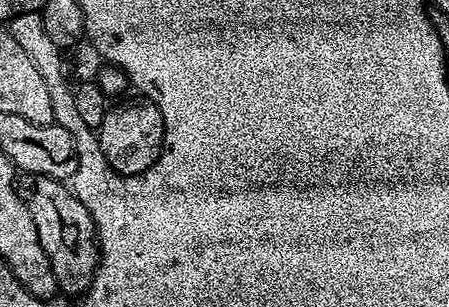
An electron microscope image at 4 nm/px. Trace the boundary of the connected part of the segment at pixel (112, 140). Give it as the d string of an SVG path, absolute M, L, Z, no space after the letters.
M141 96L135 102L122 102L119 106L111 105L98 129L98 143L108 160L108 164L118 174L143 174L162 154L166 141L164 120L160 108Z

